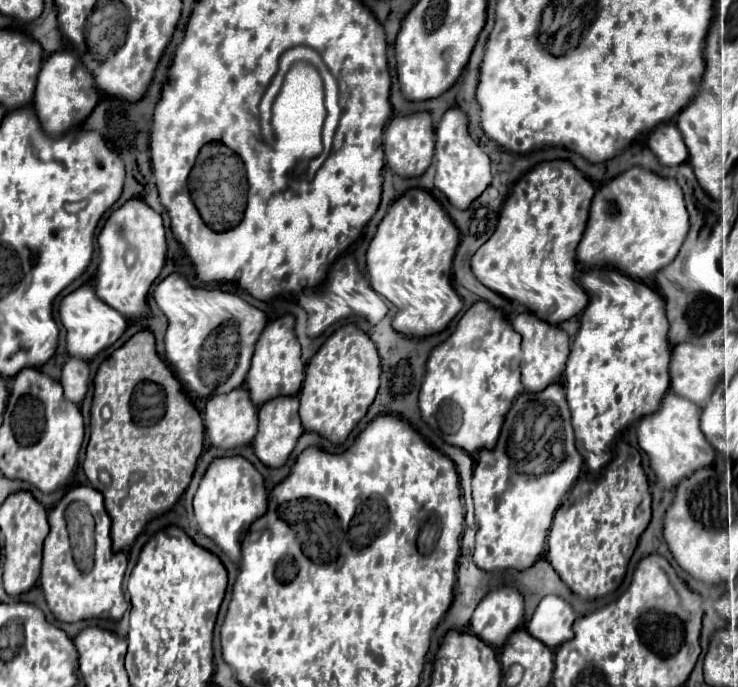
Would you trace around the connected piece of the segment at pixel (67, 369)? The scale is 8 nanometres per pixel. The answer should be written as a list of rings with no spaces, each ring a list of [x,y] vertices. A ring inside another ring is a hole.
[[[68,358],[68,362],[62,368],[62,386],[64,386],[64,394],[68,400],[72,400],[74,404],[80,404],[88,392],[88,364],[80,358]]]

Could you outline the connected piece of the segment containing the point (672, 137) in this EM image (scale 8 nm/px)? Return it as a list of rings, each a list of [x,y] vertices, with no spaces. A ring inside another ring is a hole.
[[[660,124],[648,136],[648,148],[662,166],[680,166],[688,158],[688,148],[674,124]]]

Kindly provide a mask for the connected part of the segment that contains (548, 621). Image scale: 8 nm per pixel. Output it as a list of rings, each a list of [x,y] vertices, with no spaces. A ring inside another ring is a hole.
[[[546,596],[538,604],[526,628],[532,636],[536,636],[536,640],[556,650],[560,644],[564,644],[564,640],[572,638],[574,620],[576,614],[566,600],[562,600],[560,596]]]

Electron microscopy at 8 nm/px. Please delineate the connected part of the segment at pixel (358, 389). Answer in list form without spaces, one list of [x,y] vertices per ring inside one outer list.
[[[354,324],[338,328],[306,366],[300,398],[300,418],[306,432],[316,432],[332,444],[342,444],[372,406],[380,386],[380,356],[374,342]]]

